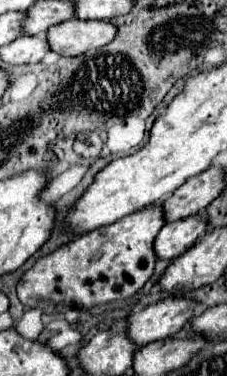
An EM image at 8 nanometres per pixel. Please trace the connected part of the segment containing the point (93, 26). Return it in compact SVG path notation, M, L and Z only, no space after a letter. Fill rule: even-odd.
M67 19L47 31L51 51L63 57L77 57L91 49L99 49L113 41L117 29L109 21L81 21Z

